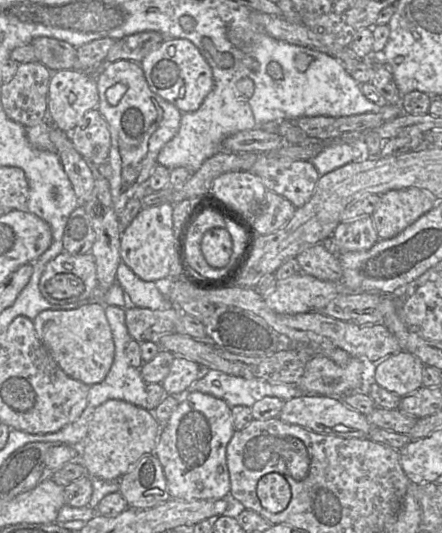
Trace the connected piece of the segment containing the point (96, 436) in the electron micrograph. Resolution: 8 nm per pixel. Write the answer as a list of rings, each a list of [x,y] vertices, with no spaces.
[[[107,400],[91,417],[87,436],[79,448],[79,461],[89,477],[120,480],[142,456],[154,452],[160,432],[161,425],[151,411],[123,400]]]

